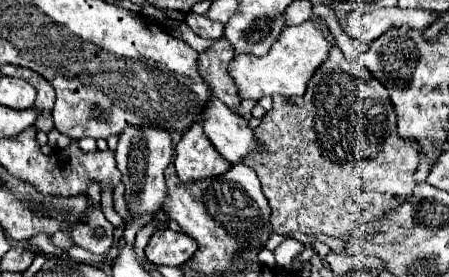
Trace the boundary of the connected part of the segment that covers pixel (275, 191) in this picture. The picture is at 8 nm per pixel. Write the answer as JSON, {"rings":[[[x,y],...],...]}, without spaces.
{"rings":[[[332,47],[330,57],[318,67],[308,81],[308,89],[300,97],[274,97],[274,107],[254,129],[264,151],[244,159],[262,183],[262,193],[272,207],[272,227],[280,235],[294,231],[306,235],[330,235],[350,239],[354,231],[366,231],[374,219],[382,219],[386,211],[400,207],[408,197],[418,167],[418,151],[412,143],[396,133],[396,113],[388,91],[382,83],[358,61],[350,61],[338,47]]]}

